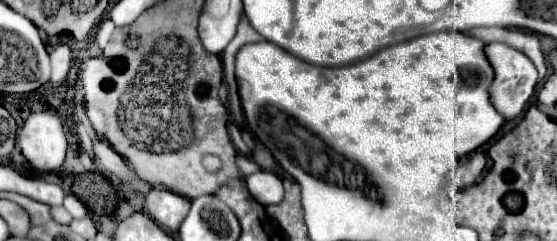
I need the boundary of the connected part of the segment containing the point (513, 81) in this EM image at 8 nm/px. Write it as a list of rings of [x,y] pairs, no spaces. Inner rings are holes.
[[[498,42],[486,46],[486,56],[488,56],[488,60],[490,60],[490,64],[496,72],[496,80],[492,84],[492,104],[496,106],[498,112],[502,112],[508,120],[512,120],[518,114],[522,114],[530,96],[534,94],[534,88],[536,88],[536,82],[538,82],[536,66],[522,52],[510,48],[506,44],[498,44]]]

